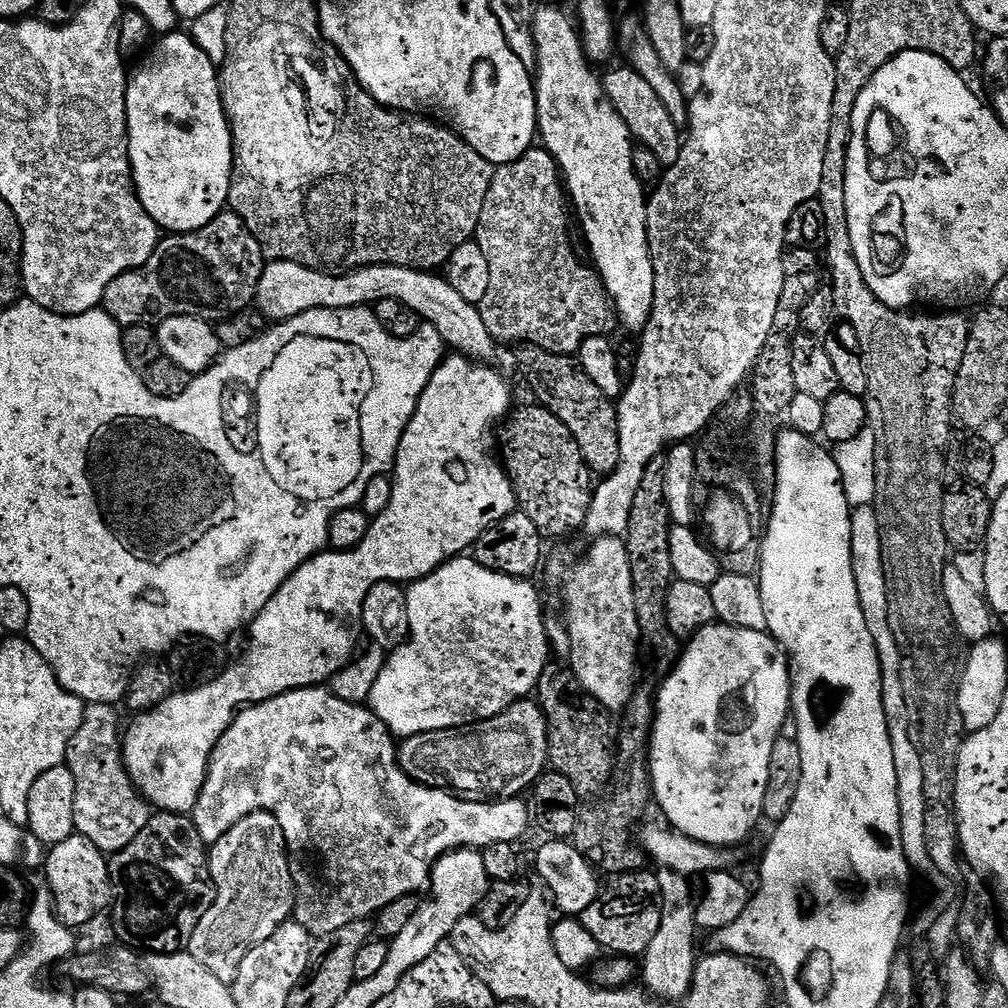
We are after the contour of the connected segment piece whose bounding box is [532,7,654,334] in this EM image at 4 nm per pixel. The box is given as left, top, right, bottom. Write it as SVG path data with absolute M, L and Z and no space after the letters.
M560 8L535 9L532 17L532 34L536 43L536 127L542 146L556 160L574 216L584 227L588 248L592 251L591 263L600 274L600 281L616 314L619 327L639 334L644 331L654 306L654 262L648 245L648 202L645 185L634 172L631 161L634 137L626 122L616 113L604 94L601 77L595 76L590 61L584 55L582 37L577 25Z

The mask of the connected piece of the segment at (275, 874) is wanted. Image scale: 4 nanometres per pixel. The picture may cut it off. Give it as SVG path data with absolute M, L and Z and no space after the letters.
M255 812L242 822L238 822L216 844L211 845L208 857L208 869L212 875L212 887L214 895L212 905L202 914L194 934L190 938L186 951L193 956L214 978L222 983L231 985L233 978L238 974L238 966L242 966L242 958L254 950L274 930L278 930L283 924L293 919L296 907L296 890L292 882L293 865L288 865L290 853L288 843L284 840L282 826L278 826L278 818L269 812Z

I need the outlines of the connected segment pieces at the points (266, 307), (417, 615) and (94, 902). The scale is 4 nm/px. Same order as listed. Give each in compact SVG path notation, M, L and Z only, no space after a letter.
M273 259L265 263L264 273L256 287L254 308L264 315L265 321L279 322L315 308L362 308L375 306L386 298L406 302L406 306L410 306L427 327L438 330L453 353L477 362L492 362L495 358L498 344L492 339L490 330L486 330L479 307L461 298L447 278L435 271L419 272L413 268L375 264L343 274L329 274L319 268Z
M461 554L455 560L449 560L447 564L442 564L439 568L434 569L430 575L409 583L406 591L408 594L408 617L410 618L409 637L400 647L391 649L390 655L382 666L382 674L378 674L378 680L374 682L374 690L367 698L372 713L388 727L388 731L392 733L393 737L403 738L447 728L467 728L477 722L483 722L502 714L514 702L529 699L537 691L540 680L546 675L547 668L544 667L548 664L550 641L544 629L546 616L540 613L540 596L536 593L532 582L524 578L495 572L482 566L471 555Z
M74 834L66 842L58 842L47 849L43 861L44 876L48 879L47 891L51 893L56 919L65 928L79 930L88 924L100 911L105 911L110 900L108 879L109 857L94 846L85 836Z

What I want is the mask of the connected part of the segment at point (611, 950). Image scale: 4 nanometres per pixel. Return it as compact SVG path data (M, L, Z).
M648 871L623 872L621 876L611 877L608 884L601 887L594 902L590 902L578 917L580 924L594 934L594 942L598 942L605 953L620 958L640 958L650 942L654 942L654 934L658 934L660 925L662 887L659 878Z

